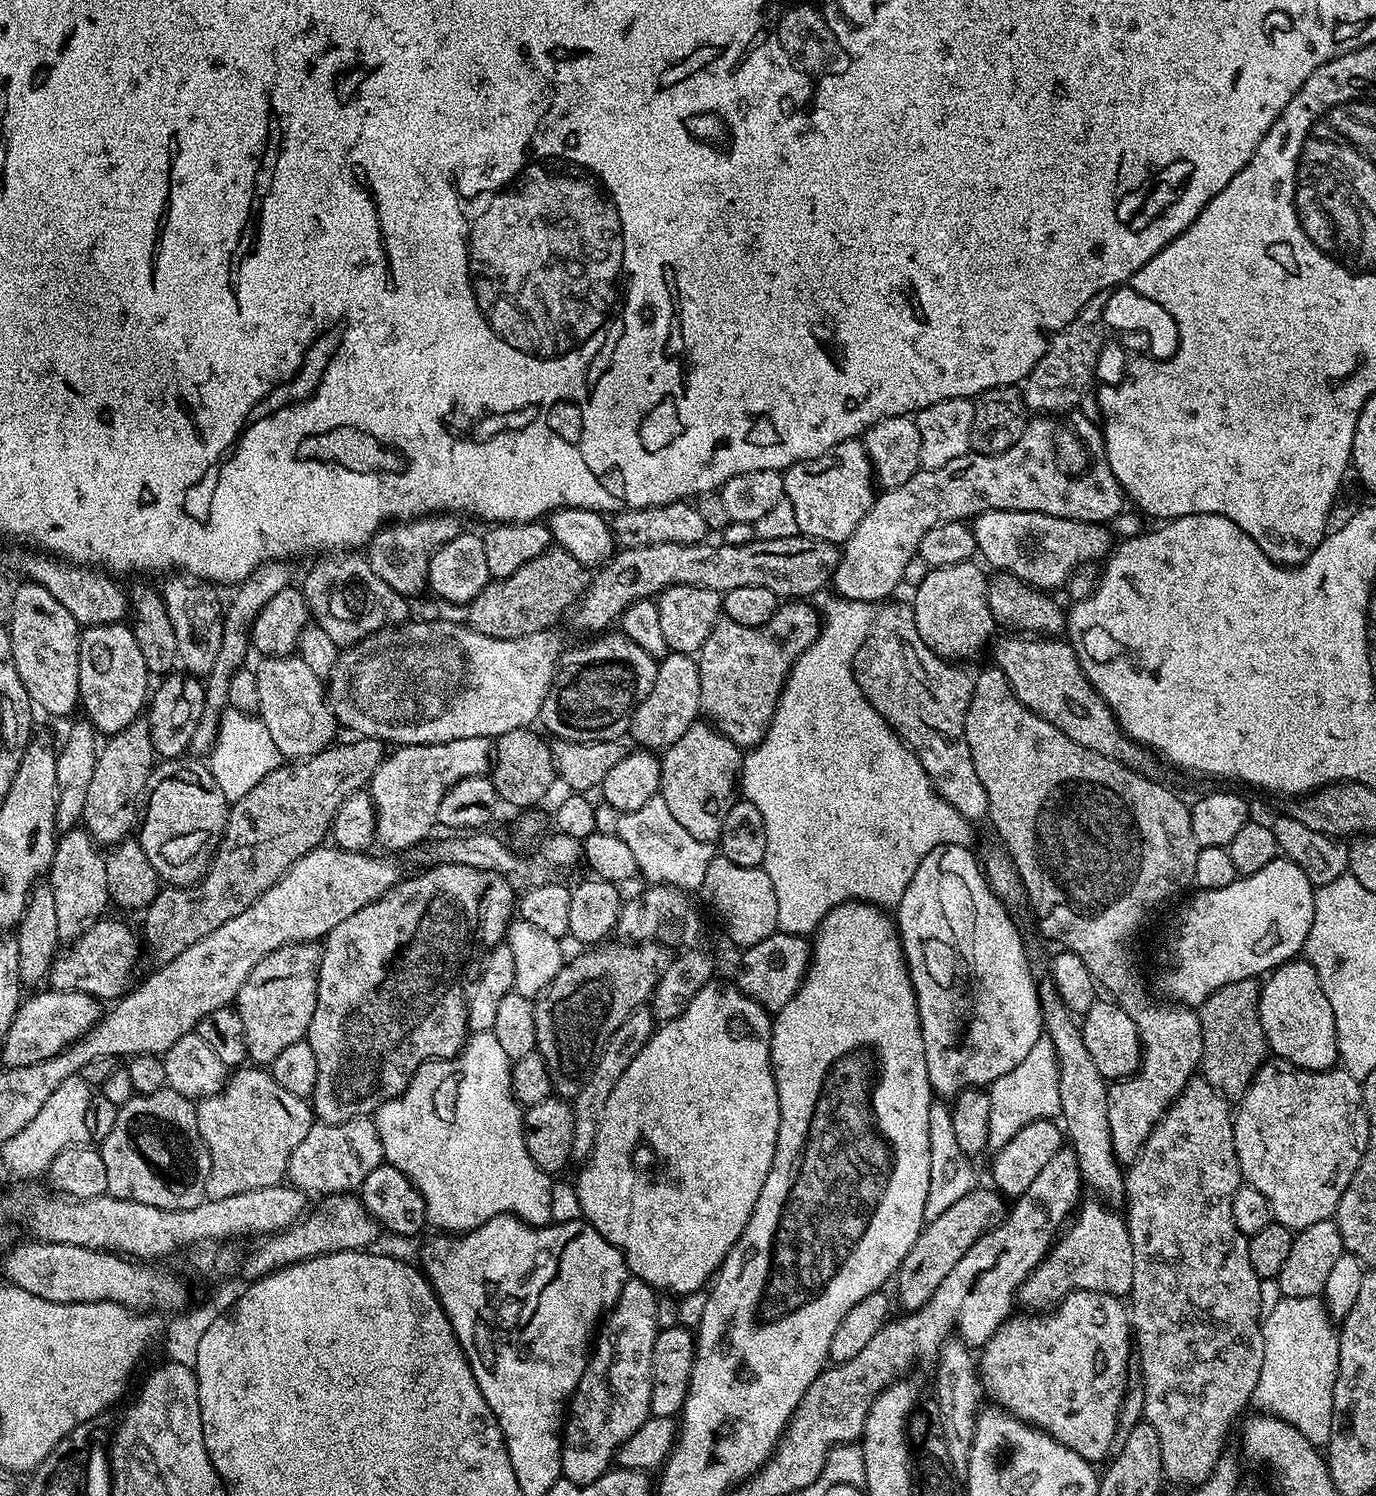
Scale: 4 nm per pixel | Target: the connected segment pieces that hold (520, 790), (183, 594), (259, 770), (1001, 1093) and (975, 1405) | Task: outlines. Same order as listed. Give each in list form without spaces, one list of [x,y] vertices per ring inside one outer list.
[[[531,727],[519,728],[518,730],[510,730],[506,734],[495,737],[494,740],[494,759],[490,764],[490,779],[496,787],[496,793],[500,795],[501,801],[506,805],[513,804],[516,808],[524,808],[520,810],[532,810],[536,803],[547,794],[552,788],[552,783],[557,783],[558,773],[556,763],[552,757],[552,744],[544,741],[538,733],[532,732]]]
[[[172,574],[165,580],[168,581],[162,587],[162,595],[166,614],[170,614],[170,622],[174,626],[174,639],[178,641],[179,667],[185,673],[204,678],[214,666],[222,647],[221,593],[211,583],[187,574]]]
[[[231,707],[224,710],[220,717],[216,740],[208,754],[208,765],[215,784],[222,790],[223,796],[230,804],[244,797],[266,774],[272,773],[283,762],[281,751],[278,750],[270,730],[260,720],[259,715]]]
[[[1042,1038],[1034,1042],[1030,1054],[1010,1070],[1010,1074],[1002,1074],[987,1089],[990,1098],[990,1126],[988,1127],[988,1148],[995,1150],[1006,1146],[1022,1126],[1030,1126],[1030,1122],[1039,1120],[1056,1120],[1060,1114],[1058,1098],[1058,1066],[1054,1046]]]
[[[959,1338],[949,1339],[935,1361],[936,1396],[934,1403],[940,1411],[940,1421],[944,1431],[944,1441],[952,1459],[952,1466],[957,1473],[968,1471],[968,1455],[974,1442],[976,1417],[982,1407],[982,1385],[978,1375],[978,1364],[967,1344]]]

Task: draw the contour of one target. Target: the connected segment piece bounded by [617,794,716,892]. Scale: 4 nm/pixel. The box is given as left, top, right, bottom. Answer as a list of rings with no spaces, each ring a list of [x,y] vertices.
[[[659,794],[639,810],[621,813],[617,835],[634,855],[637,873],[649,885],[670,885],[687,892],[701,889],[708,865],[716,855],[709,841],[694,838],[674,819],[666,800]]]

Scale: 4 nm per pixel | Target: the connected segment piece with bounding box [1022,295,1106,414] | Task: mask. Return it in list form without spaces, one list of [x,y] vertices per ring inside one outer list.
[[[1103,295],[1090,298],[1069,324],[1051,337],[1040,361],[1022,381],[1024,407],[1029,413],[1068,412],[1090,392],[1096,380],[1098,354],[1106,342]]]

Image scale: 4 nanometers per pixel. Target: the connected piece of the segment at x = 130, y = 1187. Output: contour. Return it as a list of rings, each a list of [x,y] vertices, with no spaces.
[[[166,1086],[154,1094],[146,1094],[145,1096],[134,1094],[125,1104],[119,1105],[114,1118],[114,1130],[110,1130],[110,1134],[106,1134],[106,1138],[99,1141],[98,1151],[102,1162],[106,1162],[106,1186],[108,1187],[107,1195],[109,1196],[119,1200],[142,1202],[142,1206],[158,1206],[162,1210],[190,1210],[201,1204],[206,1198],[204,1191],[206,1190],[206,1174],[210,1174],[210,1154],[206,1150],[206,1142],[202,1142],[202,1134],[198,1134],[196,1106],[187,1096],[178,1094],[173,1088]]]

